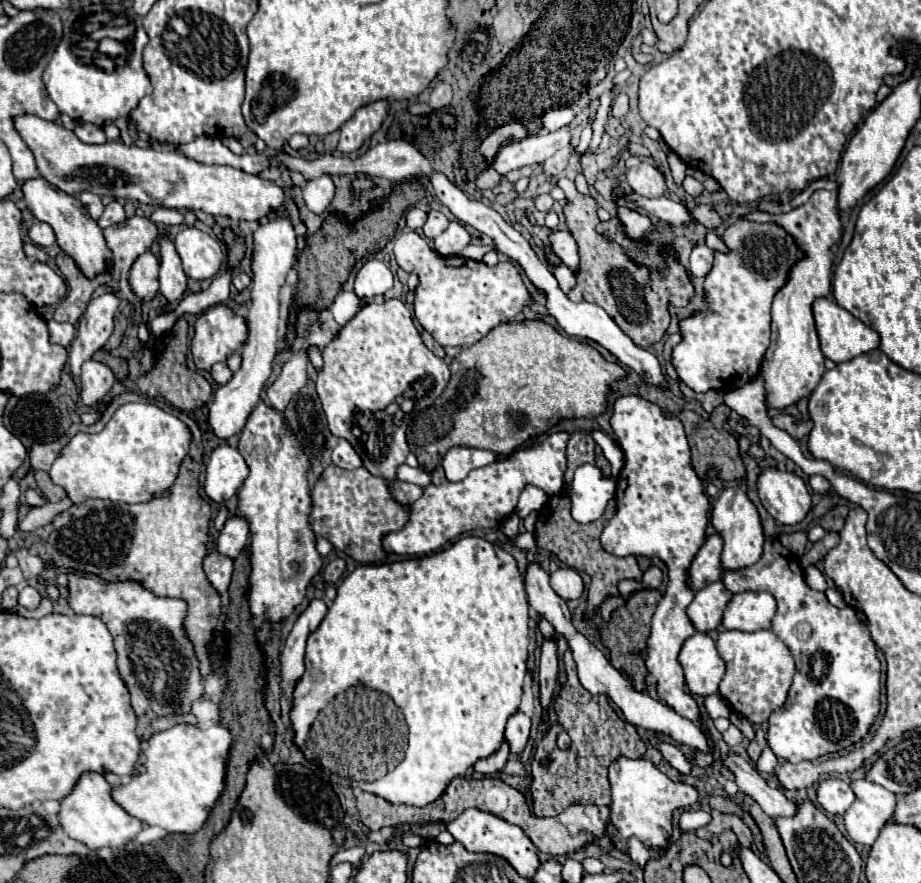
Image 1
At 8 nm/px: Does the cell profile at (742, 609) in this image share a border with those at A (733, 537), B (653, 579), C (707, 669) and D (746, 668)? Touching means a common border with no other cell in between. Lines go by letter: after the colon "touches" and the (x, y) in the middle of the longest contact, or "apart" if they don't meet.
A: apart
B: apart
C: apart
D: touches (745, 630)

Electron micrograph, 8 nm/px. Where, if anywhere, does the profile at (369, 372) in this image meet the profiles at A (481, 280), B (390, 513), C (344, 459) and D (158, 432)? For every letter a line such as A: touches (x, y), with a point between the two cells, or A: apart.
A: touches (414, 319)
B: touches (389, 486)
C: touches (353, 448)
D: apart

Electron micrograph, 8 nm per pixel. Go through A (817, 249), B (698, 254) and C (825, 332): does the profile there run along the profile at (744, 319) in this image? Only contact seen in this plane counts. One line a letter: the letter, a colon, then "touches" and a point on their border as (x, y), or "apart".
A: touches (797, 245)
B: touches (712, 264)
C: apart

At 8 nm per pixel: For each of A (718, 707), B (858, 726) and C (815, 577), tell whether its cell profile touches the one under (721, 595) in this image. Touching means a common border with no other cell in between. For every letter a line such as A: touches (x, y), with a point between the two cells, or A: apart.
A: apart
B: touches (726, 587)
C: apart

